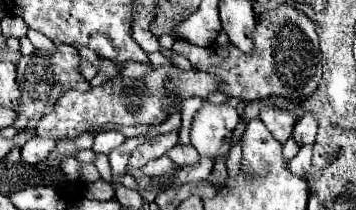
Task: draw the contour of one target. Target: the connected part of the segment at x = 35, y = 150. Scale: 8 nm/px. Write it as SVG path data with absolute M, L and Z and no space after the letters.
M33 137L33 139L29 139L29 141L21 147L21 159L23 159L25 163L29 163L29 165L37 165L37 163L45 161L45 159L51 155L51 151L55 149L55 145L57 145L57 141L53 141L53 139Z

